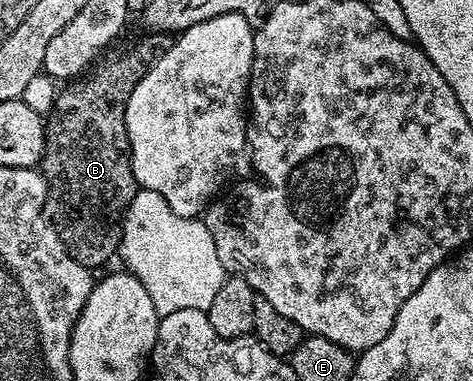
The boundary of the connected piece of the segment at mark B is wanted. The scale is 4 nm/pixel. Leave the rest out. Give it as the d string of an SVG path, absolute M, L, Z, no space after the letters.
M148 32L145 35L129 50L124 50L113 58L105 57L97 61L87 76L65 85L68 87L57 96L52 115L47 115L46 118L42 173L48 182L50 206L51 209L56 209L55 221L58 223L62 244L70 252L70 256L78 260L78 264L89 268L104 266L111 258L117 257L124 213L128 210L128 198L132 198L132 179L135 176L124 119L130 92L134 92L138 80L142 80L142 76L152 65L154 55L166 53L174 41L173 35L168 32Z

